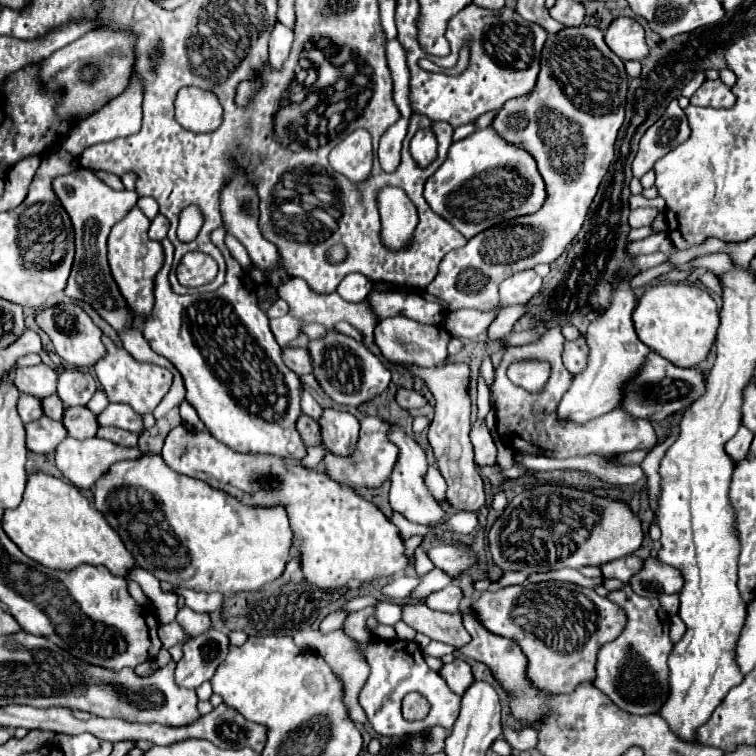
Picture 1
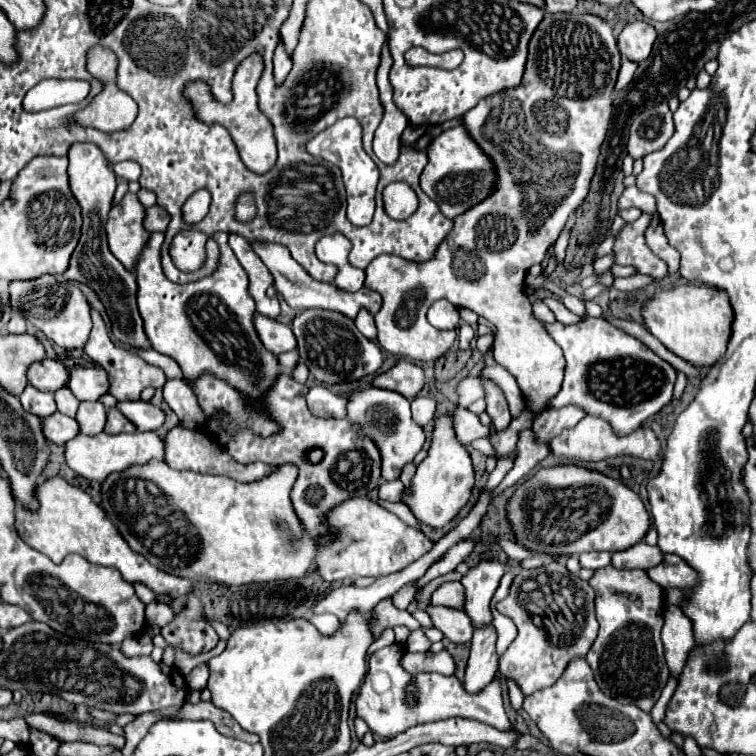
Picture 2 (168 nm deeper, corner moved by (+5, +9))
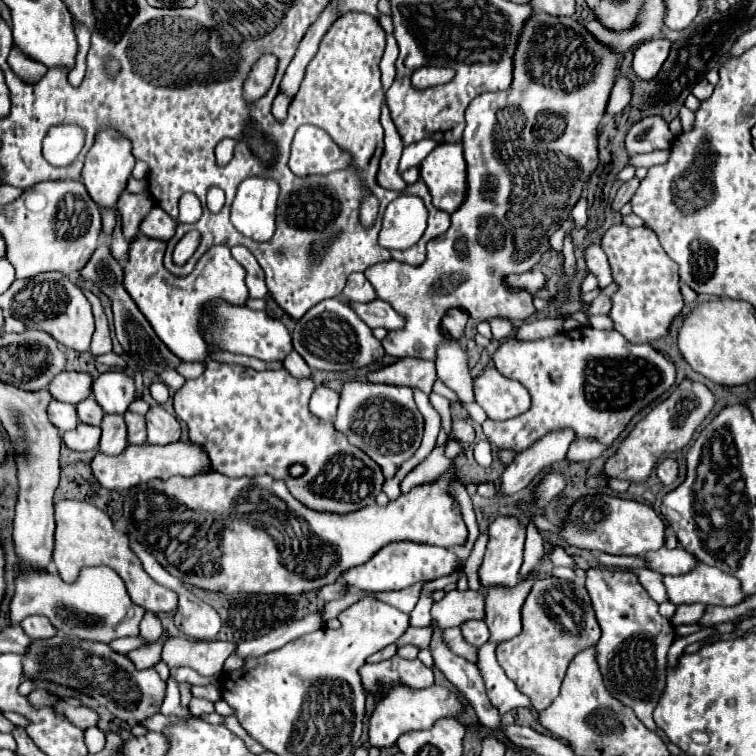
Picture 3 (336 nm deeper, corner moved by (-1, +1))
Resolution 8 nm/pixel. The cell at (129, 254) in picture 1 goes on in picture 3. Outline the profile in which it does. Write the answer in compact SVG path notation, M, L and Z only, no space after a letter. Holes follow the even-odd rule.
M125 191L119 197L117 209L121 211L121 217L123 217L123 235L127 237L127 241L133 241L139 235L139 225L147 217L151 207L153 207L153 201L149 193L133 195Z

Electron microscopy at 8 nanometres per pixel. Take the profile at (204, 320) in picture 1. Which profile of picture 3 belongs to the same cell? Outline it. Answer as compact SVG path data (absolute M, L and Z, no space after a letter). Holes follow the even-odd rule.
M139 235L135 241L131 241L129 245L129 263L125 267L125 289L129 291L129 295L133 297L133 301L137 303L139 311L147 317L147 321L151 323L153 331L157 333L157 337L167 345L167 349L179 357L183 363L205 363L213 351L217 351L215 347L211 347L201 331L201 325L207 321L205 315L205 305L215 303L215 301L225 301L229 305L247 305L249 299L249 291L245 285L245 269L243 265L239 265L233 259L230 248L226 245L217 245L211 247L197 263L195 271L189 277L175 277L171 275L165 267L163 267L163 251L165 251L165 241L155 241L155 239L147 239L145 235Z

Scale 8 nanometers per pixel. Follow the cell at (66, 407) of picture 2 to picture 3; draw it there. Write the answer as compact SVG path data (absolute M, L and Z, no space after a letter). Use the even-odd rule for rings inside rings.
M87 397L81 403L77 403L77 415L79 415L81 423L99 425L99 419L103 419L103 409L95 403L95 399Z

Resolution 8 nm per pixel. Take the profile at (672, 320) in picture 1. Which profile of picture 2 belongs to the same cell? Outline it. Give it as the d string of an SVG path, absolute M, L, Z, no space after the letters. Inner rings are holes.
M689 283L661 291L653 299L649 299L643 309L643 319L647 323L647 329L669 351L693 365L711 367L725 355L731 335L733 307L729 307L729 295L725 295L725 291L709 285Z

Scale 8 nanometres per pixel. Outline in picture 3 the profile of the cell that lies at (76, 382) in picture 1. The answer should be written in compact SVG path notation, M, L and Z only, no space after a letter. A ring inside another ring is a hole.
M107 371L107 373L99 375L97 379L93 379L91 395L93 395L93 399L99 403L99 407L105 413L125 413L127 411L127 405L131 401L135 401L135 397L137 397L133 379L129 375L125 375L125 373L121 373L121 371Z

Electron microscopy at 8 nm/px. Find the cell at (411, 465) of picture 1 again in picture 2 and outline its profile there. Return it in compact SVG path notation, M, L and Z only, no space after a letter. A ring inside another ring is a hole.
M373 385L359 387L347 395L347 419L361 427L361 431L373 439L381 453L381 477L385 481L399 479L405 463L413 461L413 457L421 451L425 443L423 429L413 421L409 401L395 391L385 391Z

